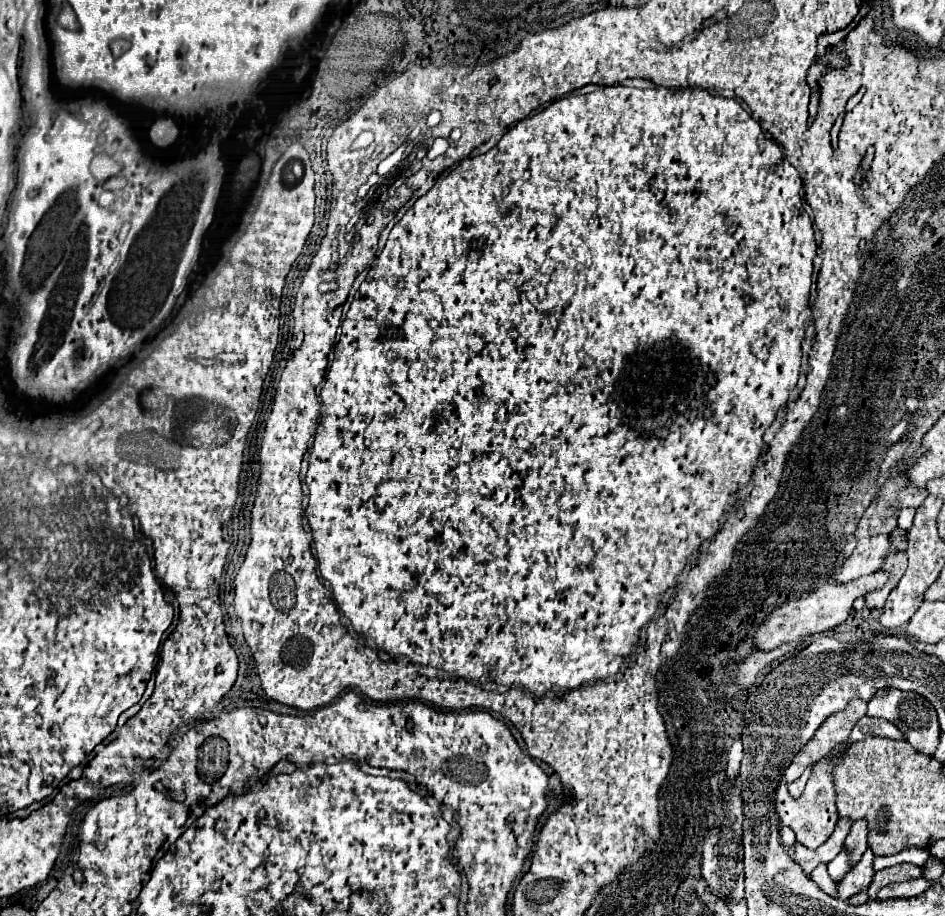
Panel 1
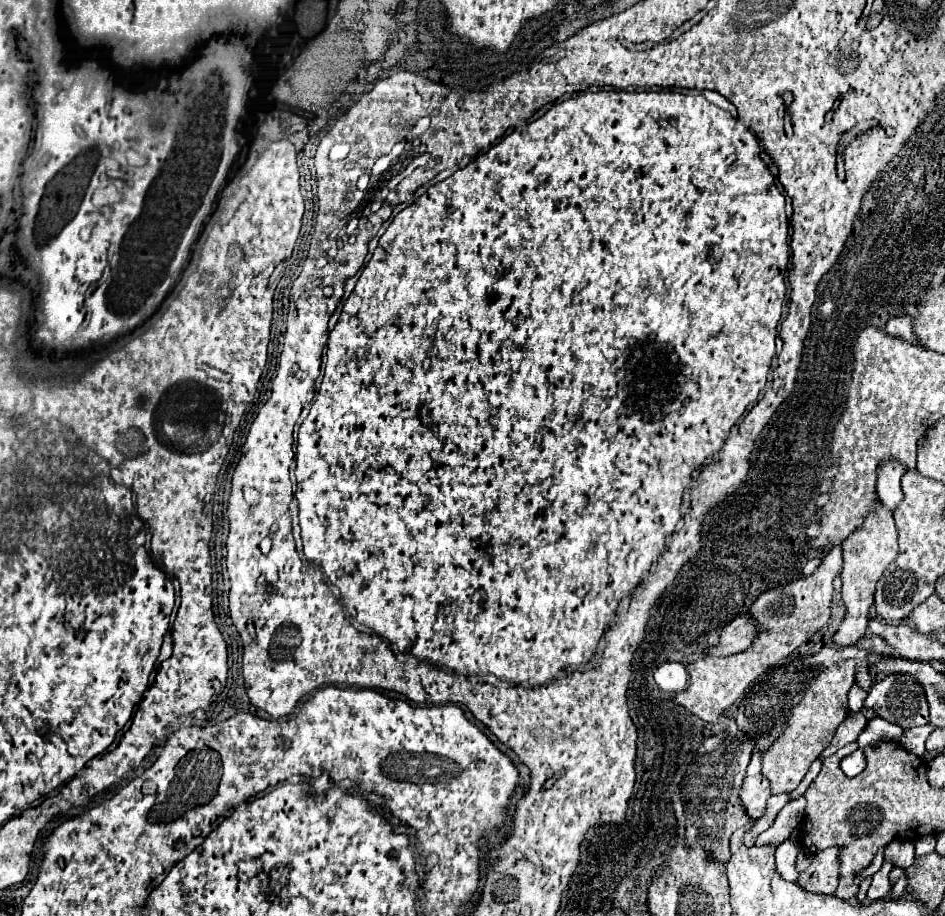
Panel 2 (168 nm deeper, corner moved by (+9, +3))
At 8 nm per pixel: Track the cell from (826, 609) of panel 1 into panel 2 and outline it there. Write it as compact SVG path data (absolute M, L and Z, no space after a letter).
M739 614L735 616L721 632L721 640L717 646L709 648L707 654L711 656L729 656L747 650L753 640L759 636L759 626L749 614Z

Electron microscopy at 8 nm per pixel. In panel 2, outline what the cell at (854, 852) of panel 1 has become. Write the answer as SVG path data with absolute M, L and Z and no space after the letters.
M831 846L815 854L813 864L799 876L799 884L813 894L833 894L839 886L839 854L841 846Z

